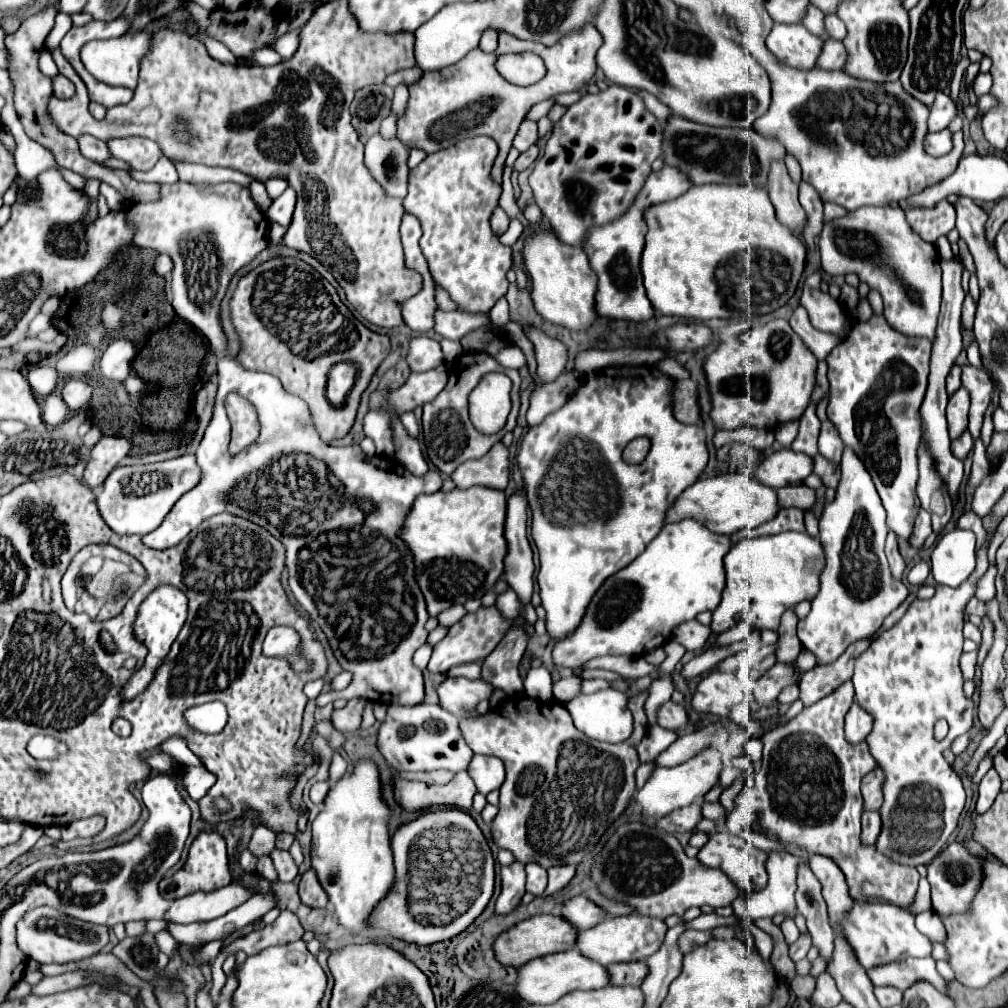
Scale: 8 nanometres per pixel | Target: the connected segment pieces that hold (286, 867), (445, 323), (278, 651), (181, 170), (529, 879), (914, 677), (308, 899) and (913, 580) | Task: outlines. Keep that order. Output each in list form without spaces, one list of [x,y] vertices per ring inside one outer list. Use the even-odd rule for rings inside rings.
[[[274,848],[270,856],[272,856],[274,866],[278,870],[278,880],[280,882],[292,882],[298,874],[298,866],[294,864],[292,856],[286,850],[278,850],[278,848]]]
[[[438,310],[434,314],[434,330],[444,338],[460,340],[473,329],[480,328],[490,322],[489,314],[470,314],[467,312]]]
[[[276,626],[266,634],[262,652],[266,656],[284,656],[292,662],[294,670],[304,672],[310,668],[310,662],[298,654],[298,650],[296,650],[298,646],[300,646],[300,638],[298,638],[296,630],[286,628],[286,626]]]
[[[174,162],[176,172],[180,176],[180,180],[184,182],[192,182],[192,184],[218,184],[218,182],[236,182],[240,186],[248,186],[254,178],[232,170],[232,168],[208,168],[208,166],[200,166],[200,164],[188,164],[188,162]]]
[[[526,864],[526,892],[542,896],[546,890],[546,870],[538,864]]]
[[[986,532],[984,544],[976,550],[976,568],[972,572],[972,578],[968,578],[958,588],[948,588],[948,586],[938,584],[936,594],[930,600],[916,598],[908,606],[906,614],[890,630],[886,630],[876,642],[872,642],[866,652],[862,652],[856,658],[856,668],[854,668],[854,678],[852,678],[856,686],[856,700],[876,720],[874,730],[870,732],[866,742],[878,766],[886,774],[884,804],[880,808],[882,832],[876,840],[876,846],[894,862],[900,862],[906,866],[928,864],[932,858],[936,858],[942,852],[942,848],[948,842],[948,836],[954,832],[958,824],[960,812],[966,802],[962,780],[944,760],[942,752],[950,748],[954,738],[966,734],[972,728],[972,720],[974,720],[974,700],[962,692],[962,682],[964,682],[962,670],[960,670],[960,654],[962,654],[962,640],[964,640],[962,624],[964,624],[964,606],[974,596],[980,576],[990,566],[986,552],[988,552],[988,542],[992,540],[992,534],[994,532]],[[942,718],[948,722],[950,730],[944,740],[936,740],[934,724]]]
[[[308,870],[302,874],[300,900],[302,900],[302,904],[306,904],[310,908],[324,908],[328,904],[328,896],[326,896],[324,888],[320,886],[314,870]]]
[[[921,560],[908,572],[907,579],[913,585],[922,585],[930,571],[930,565],[926,561]]]

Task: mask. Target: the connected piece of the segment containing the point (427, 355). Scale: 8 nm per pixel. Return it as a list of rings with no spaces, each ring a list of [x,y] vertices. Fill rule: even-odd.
[[[414,338],[410,342],[410,354],[408,354],[408,366],[412,372],[424,372],[432,370],[440,364],[444,364],[444,354],[438,341],[432,338]]]

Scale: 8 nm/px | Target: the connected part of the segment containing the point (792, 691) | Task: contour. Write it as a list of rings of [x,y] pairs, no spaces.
[[[796,686],[784,688],[784,690],[778,694],[778,698],[776,698],[778,704],[792,704],[794,700],[798,700],[798,688],[796,688]]]

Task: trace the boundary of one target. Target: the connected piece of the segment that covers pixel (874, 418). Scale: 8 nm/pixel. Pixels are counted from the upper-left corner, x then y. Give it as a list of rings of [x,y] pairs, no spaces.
[[[884,316],[858,322],[826,358],[830,398],[828,418],[836,426],[844,446],[854,450],[870,472],[874,486],[888,512],[888,528],[908,542],[920,510],[916,498],[920,404],[928,382],[932,342],[928,338],[908,338],[892,330]]]

